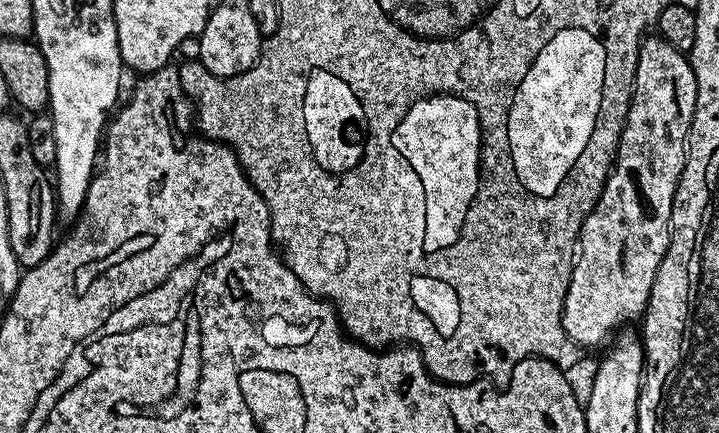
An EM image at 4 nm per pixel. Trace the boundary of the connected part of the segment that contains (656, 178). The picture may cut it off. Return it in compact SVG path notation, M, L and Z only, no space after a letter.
M659 35L650 36L640 46L636 83L632 85L632 105L628 108L628 117L616 147L616 159L608 173L608 181L592 213L584 219L584 225L580 228L578 255L572 266L570 286L564 299L564 329L568 337L584 350L596 348L599 344L607 345L623 324L641 319L658 274L658 266L662 266L662 258L668 249L672 203L676 184L684 169L688 131L692 128L696 109L696 79L691 59L685 53L674 50L674 46L660 39Z

